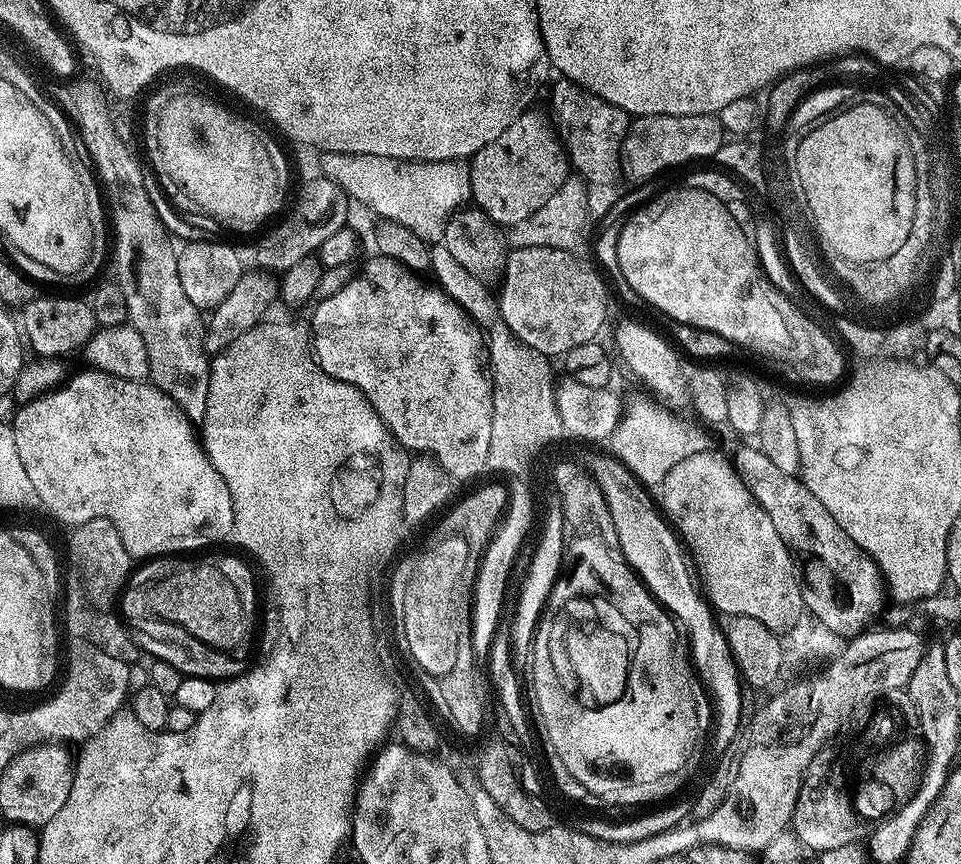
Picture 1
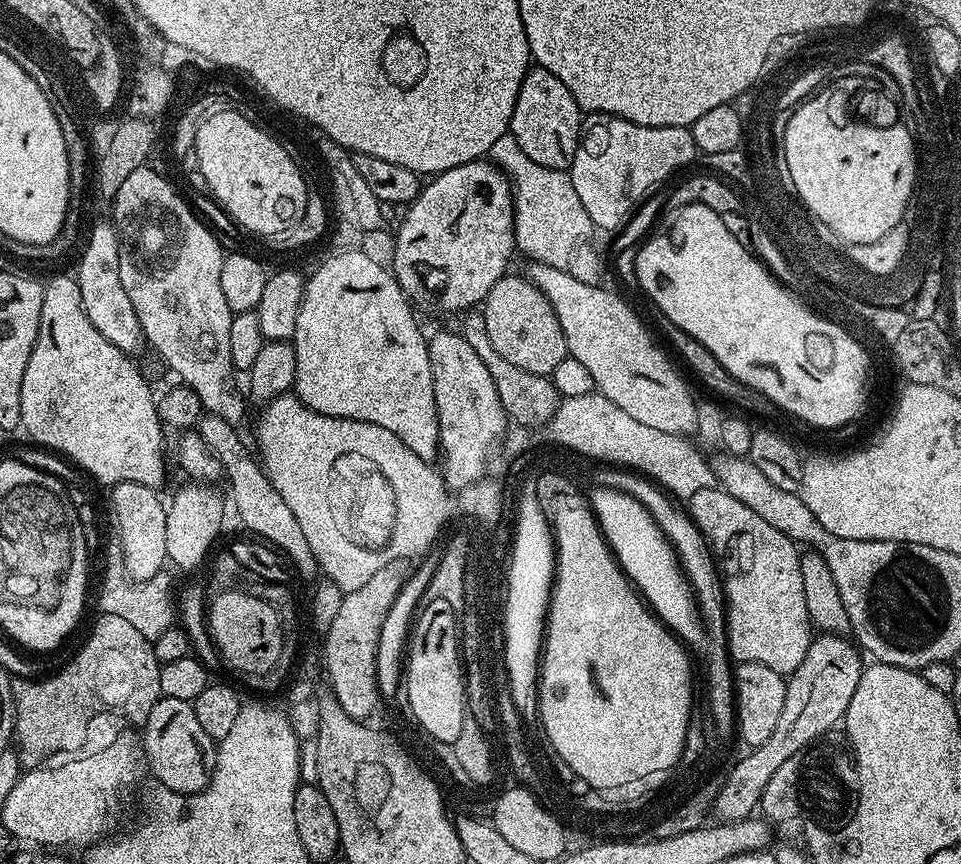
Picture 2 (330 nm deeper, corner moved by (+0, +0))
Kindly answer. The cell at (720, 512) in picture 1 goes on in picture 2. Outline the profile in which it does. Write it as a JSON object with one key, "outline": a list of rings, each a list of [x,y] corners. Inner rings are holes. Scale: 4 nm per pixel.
{"outline":[[[719,486],[702,489],[688,498],[686,511],[707,538],[724,581],[726,641],[731,659],[742,664],[770,666],[770,670],[779,676],[791,676],[794,670],[798,670],[802,658],[806,658],[806,650],[812,645],[814,637],[802,590],[801,549],[786,534],[774,530],[770,522],[758,518],[750,506],[738,502],[738,498]]]}

